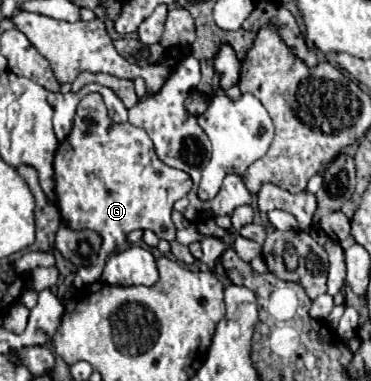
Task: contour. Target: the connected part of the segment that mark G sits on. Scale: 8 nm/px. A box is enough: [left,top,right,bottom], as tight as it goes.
[55,92,195,264]

